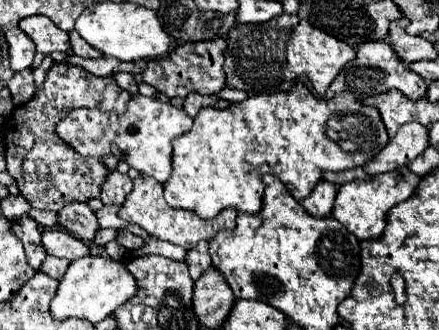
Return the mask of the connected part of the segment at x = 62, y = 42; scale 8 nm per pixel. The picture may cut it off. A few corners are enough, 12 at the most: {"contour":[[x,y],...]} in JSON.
{"contour":[[29,16],[19,28],[37,52],[69,52],[69,34],[47,16]]}

